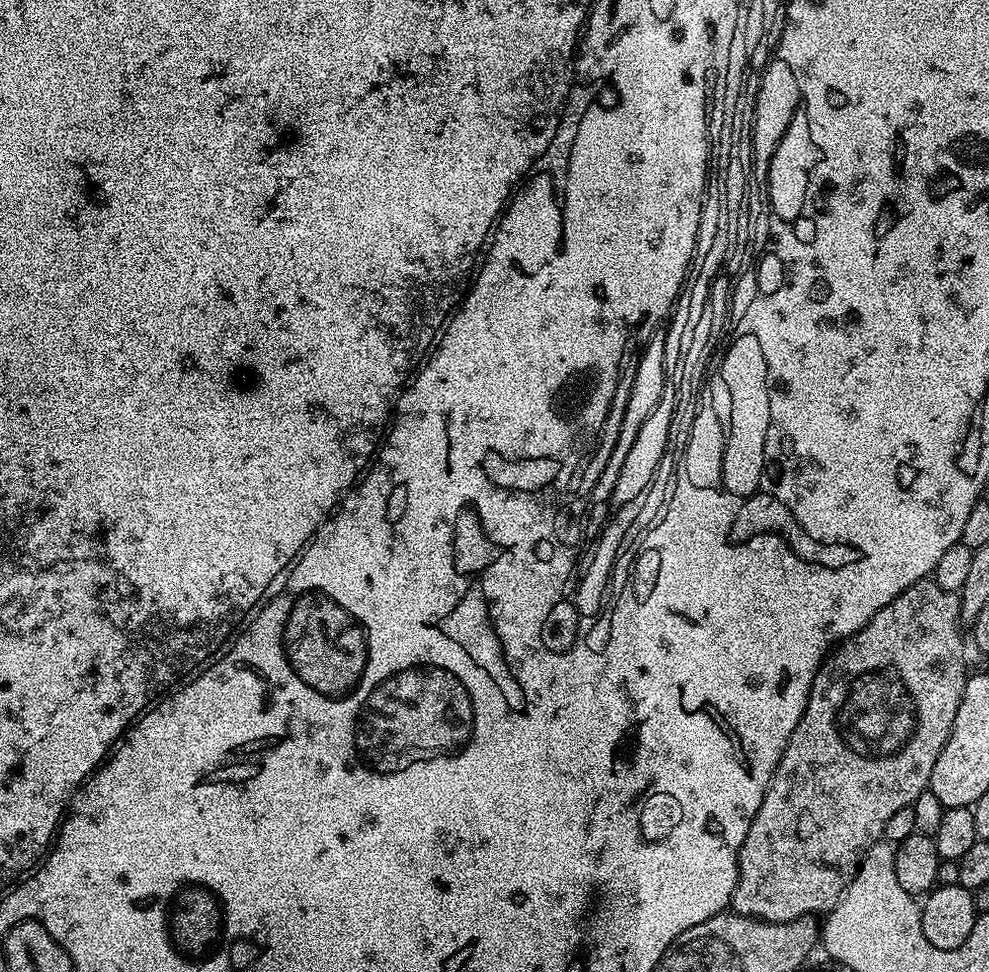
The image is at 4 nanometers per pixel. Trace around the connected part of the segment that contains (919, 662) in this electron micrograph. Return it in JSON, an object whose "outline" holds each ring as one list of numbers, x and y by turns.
{"outline":[[925,578,914,582,894,602,882,606,870,622,853,636,846,637,829,651,816,671,814,682,810,686,808,701,804,707,798,726,794,726,794,734,790,734,790,742,786,742,786,750,774,770,768,783,766,794,762,798,762,806,758,806,758,814,754,814,754,822,750,822,750,830,746,834,746,842,740,847,738,862,738,878,732,895,731,911,739,916,751,916,766,922,785,924,801,918,816,918,827,914,835,908,836,903,844,896,850,882,856,879,860,868,860,859,884,835,886,822,896,811,911,808,913,802,924,792,929,791,930,774,934,770,934,762,938,762,938,754,942,754,942,746,950,738,950,730,954,726,954,714,958,714,958,702,962,702,962,690,966,679,964,672,964,644,960,641,960,598,950,590,942,590,936,581]]}

